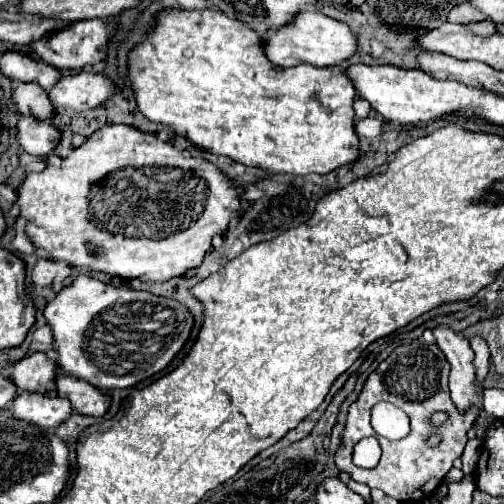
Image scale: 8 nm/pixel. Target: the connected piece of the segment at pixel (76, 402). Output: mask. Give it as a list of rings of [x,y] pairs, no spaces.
[[[58,374],[56,388],[58,388],[58,396],[68,398],[72,404],[72,410],[78,414],[102,416],[102,414],[106,414],[106,410],[110,406],[108,398],[102,394],[100,388],[94,388],[80,378]]]

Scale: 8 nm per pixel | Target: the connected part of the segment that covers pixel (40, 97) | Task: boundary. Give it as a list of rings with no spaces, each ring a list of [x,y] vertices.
[[[16,82],[16,86],[12,88],[12,104],[18,114],[38,120],[48,120],[56,112],[48,98],[48,92],[36,84]]]

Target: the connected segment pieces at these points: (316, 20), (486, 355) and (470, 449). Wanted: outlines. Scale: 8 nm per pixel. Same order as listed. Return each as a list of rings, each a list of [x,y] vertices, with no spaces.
[[[302,10],[294,16],[290,24],[280,26],[274,32],[266,32],[264,36],[264,52],[268,60],[276,66],[298,66],[300,62],[308,62],[312,66],[324,68],[332,64],[340,64],[356,52],[356,38],[344,22],[332,20],[318,10]]]
[[[476,334],[470,338],[472,350],[474,350],[474,370],[476,370],[476,386],[480,386],[480,390],[484,390],[484,380],[488,376],[490,370],[490,352],[488,352],[488,344],[486,340]]]
[[[472,438],[468,440],[464,452],[462,452],[462,472],[464,474],[472,474],[476,470],[476,462],[478,462],[478,456],[480,456],[480,440],[478,438]]]

